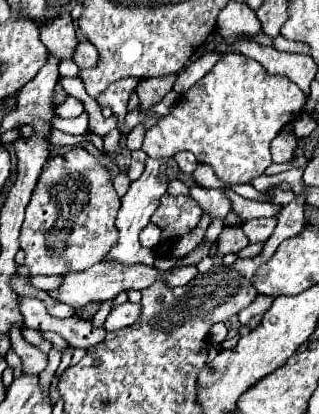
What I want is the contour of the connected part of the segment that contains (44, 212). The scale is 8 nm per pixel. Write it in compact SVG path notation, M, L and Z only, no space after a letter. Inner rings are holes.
M76 146L54 160L44 164L44 172L32 192L32 200L26 208L26 218L20 232L20 248L26 252L26 266L32 276L64 276L68 272L86 270L106 258L110 246L118 242L116 214L120 208L120 198L112 188L110 172L92 156L86 148Z

